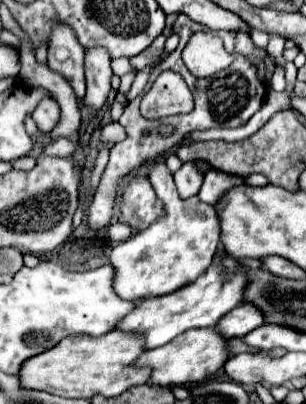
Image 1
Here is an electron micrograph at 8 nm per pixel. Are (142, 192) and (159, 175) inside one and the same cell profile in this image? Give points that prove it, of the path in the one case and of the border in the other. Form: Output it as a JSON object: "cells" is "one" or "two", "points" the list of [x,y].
{"cells":"two","points":[[133,233],[144,231],[166,215],[164,203],[157,197],[148,177]]}

